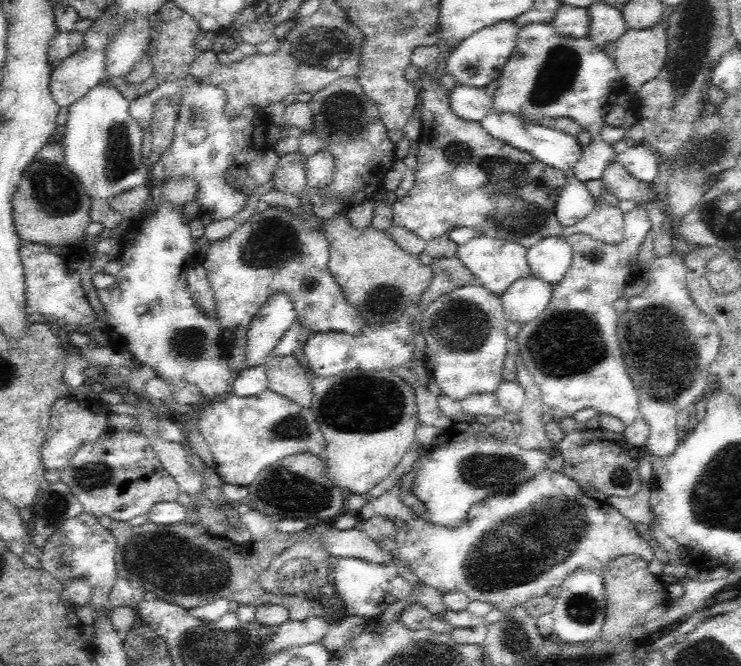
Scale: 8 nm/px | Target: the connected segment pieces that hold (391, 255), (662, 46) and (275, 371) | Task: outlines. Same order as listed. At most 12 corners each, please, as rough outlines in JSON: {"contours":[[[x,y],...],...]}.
{"contours":[[[321,221],[328,268],[371,326],[404,316],[433,272],[374,227]],[[667,23],[626,29],[615,65],[634,94],[662,70]],[[294,355],[263,365],[267,390],[310,406],[312,380]]]}

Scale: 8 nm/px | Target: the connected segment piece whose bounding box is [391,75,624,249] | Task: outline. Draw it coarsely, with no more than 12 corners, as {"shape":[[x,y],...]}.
{"shape":[[423,81],[415,182],[392,222],[527,249],[622,242],[624,210],[562,226],[563,170],[459,118]]}

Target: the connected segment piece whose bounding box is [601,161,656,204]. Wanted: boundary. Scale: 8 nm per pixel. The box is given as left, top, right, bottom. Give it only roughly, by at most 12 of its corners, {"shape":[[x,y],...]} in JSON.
{"shape":[[611,162],[601,179],[618,200],[656,200],[648,182]]}

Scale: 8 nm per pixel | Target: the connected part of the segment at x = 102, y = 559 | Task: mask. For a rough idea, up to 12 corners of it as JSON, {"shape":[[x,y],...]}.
{"shape":[[98,517],[64,520],[40,567],[85,578],[104,609],[118,578],[114,536]]}

